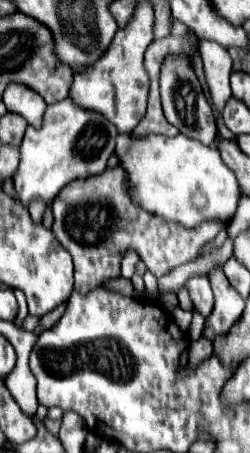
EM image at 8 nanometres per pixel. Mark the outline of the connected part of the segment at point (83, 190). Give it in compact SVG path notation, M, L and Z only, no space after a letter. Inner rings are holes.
M116 166L112 170L102 172L100 176L74 180L66 188L62 188L58 196L52 200L52 232L74 260L74 288L78 292L86 292L88 288L92 288L92 284L96 284L96 280L120 276L120 260L126 248L136 250L136 254L144 260L148 270L156 278L160 278L168 274L172 268L196 260L204 246L204 240L212 242L218 236L218 232L226 226L226 222L220 220L200 224L196 228L184 228L172 222L166 224L164 220L148 216L144 210L136 208L126 196L128 190L124 186L124 170ZM160 226L168 226L166 238L160 236Z

